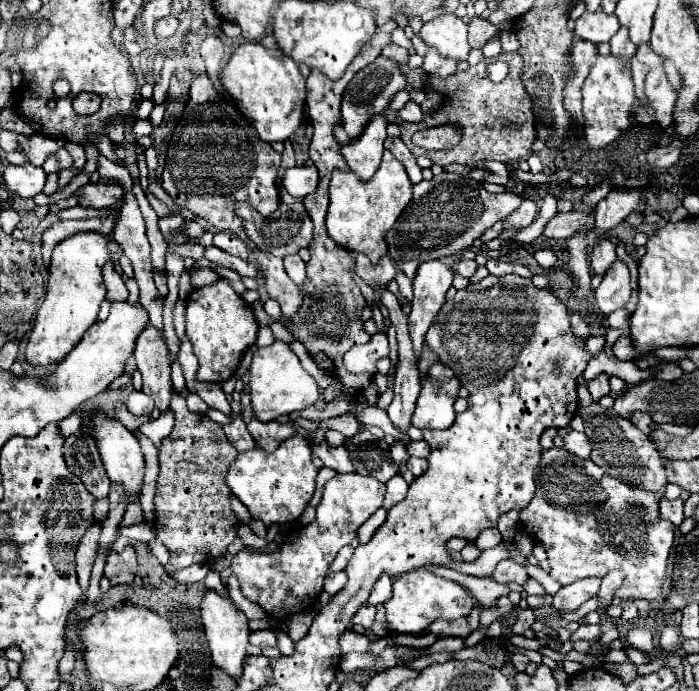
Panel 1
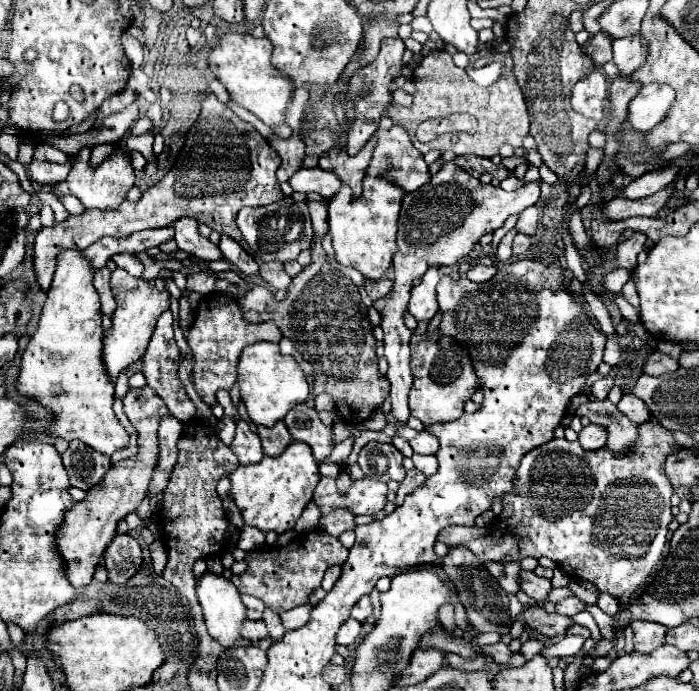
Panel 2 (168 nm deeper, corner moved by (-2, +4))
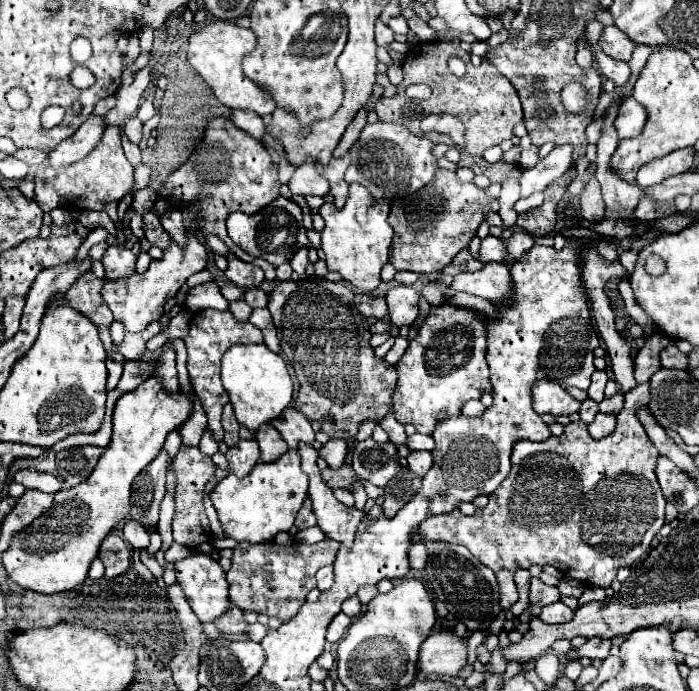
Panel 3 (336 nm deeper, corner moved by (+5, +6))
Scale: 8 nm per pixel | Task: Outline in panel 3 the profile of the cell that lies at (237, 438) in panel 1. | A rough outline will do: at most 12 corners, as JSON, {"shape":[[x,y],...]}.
{"shape":[[240,439],[228,449],[230,471],[246,477],[260,461],[260,449],[254,439]]}

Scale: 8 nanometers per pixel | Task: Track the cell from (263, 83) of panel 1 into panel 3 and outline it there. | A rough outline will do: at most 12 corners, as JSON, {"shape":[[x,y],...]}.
{"shape":[[210,21],[190,35],[188,63],[228,109],[274,113],[248,81],[250,29]]}

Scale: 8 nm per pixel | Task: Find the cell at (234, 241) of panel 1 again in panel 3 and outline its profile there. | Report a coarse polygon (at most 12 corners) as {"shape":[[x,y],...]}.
{"shape":[[228,257],[224,275],[242,289],[258,287],[264,271]]}

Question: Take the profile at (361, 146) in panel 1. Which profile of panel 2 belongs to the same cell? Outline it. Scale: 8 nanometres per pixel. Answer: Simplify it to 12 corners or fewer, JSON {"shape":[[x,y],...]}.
{"shape":[[377,139],[353,157],[343,149],[329,149],[319,167],[337,173],[359,195],[361,181],[373,157]]}

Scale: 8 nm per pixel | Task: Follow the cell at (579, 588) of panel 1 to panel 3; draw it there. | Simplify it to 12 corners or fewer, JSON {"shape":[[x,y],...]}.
{"shape":[[560,601],[544,607],[544,623],[568,623],[574,611]]}

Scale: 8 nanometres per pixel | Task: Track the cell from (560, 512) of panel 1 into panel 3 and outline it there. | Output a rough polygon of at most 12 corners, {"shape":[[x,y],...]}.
{"shape":[[634,413],[520,439],[484,509],[428,517],[494,573],[604,589],[664,525]]}

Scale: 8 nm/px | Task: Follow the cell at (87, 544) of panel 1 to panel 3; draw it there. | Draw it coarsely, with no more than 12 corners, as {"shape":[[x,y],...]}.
{"shape":[[124,393],[92,475],[12,537],[8,577],[44,595],[86,579],[134,477],[192,397]]}

